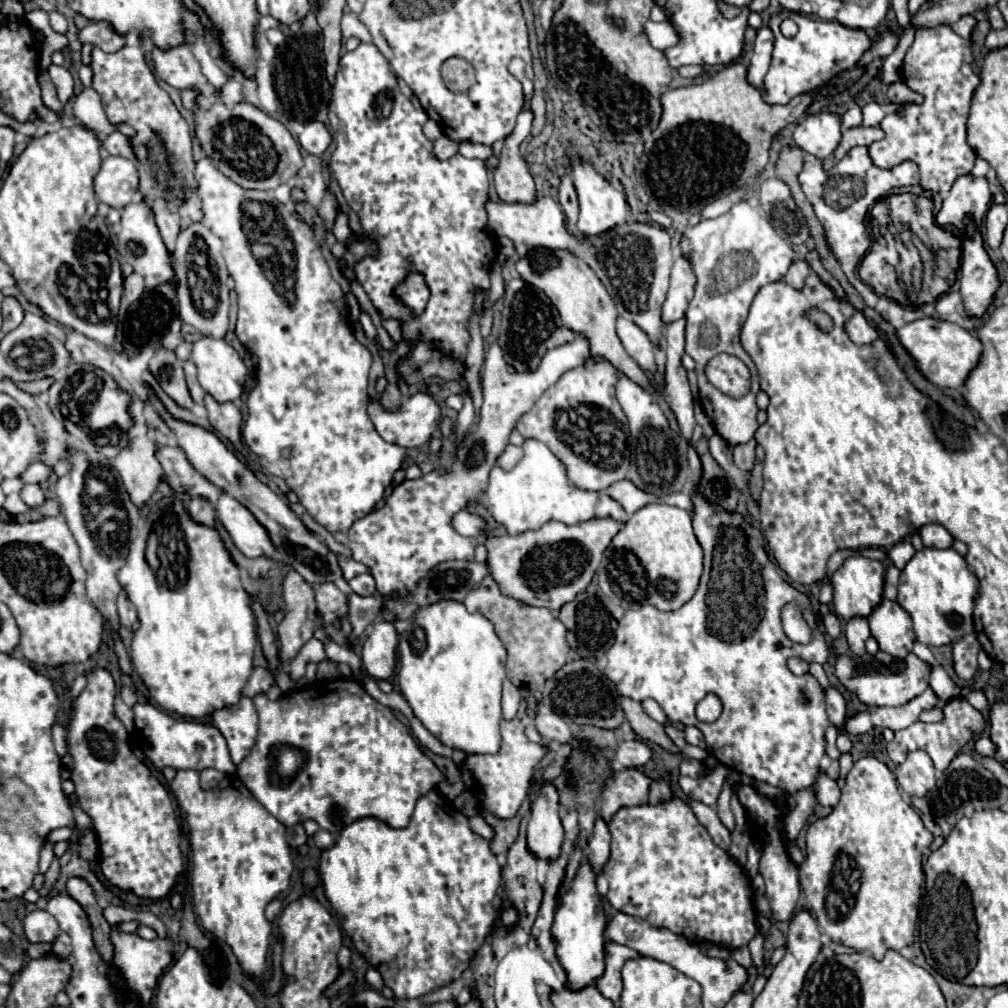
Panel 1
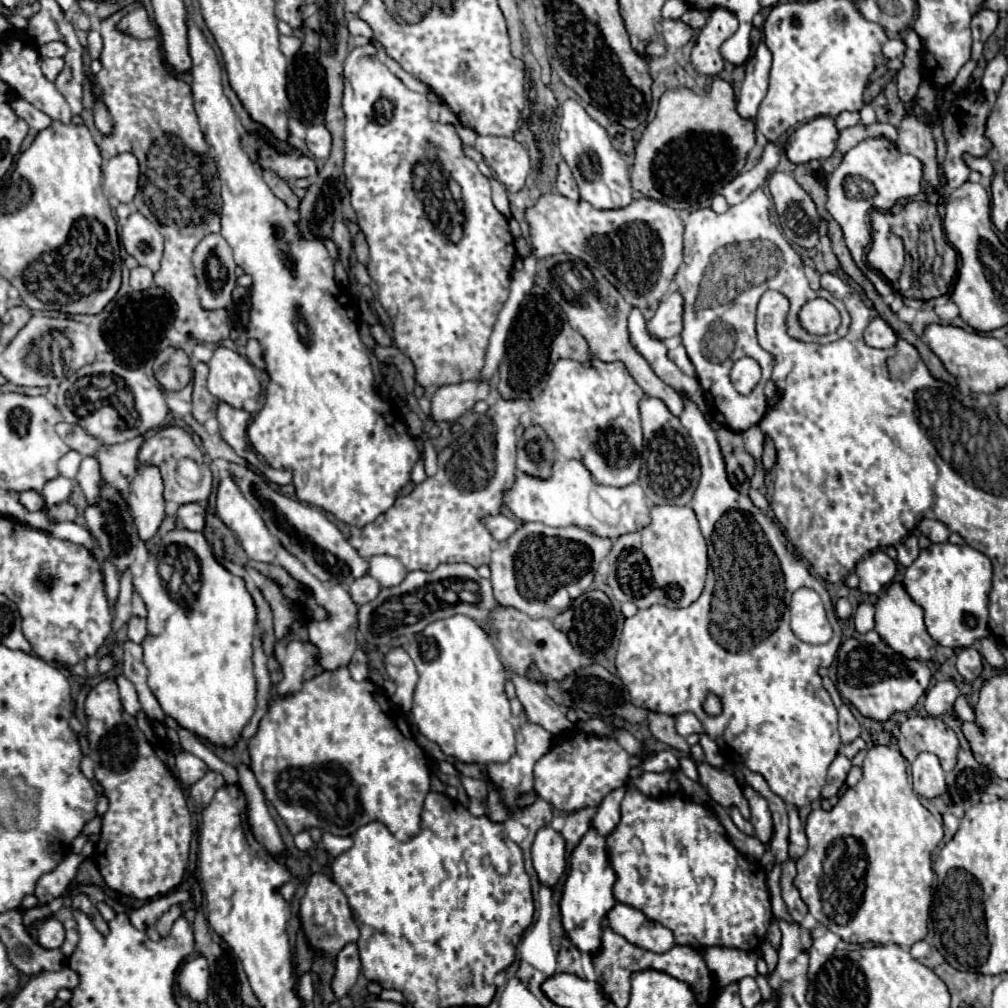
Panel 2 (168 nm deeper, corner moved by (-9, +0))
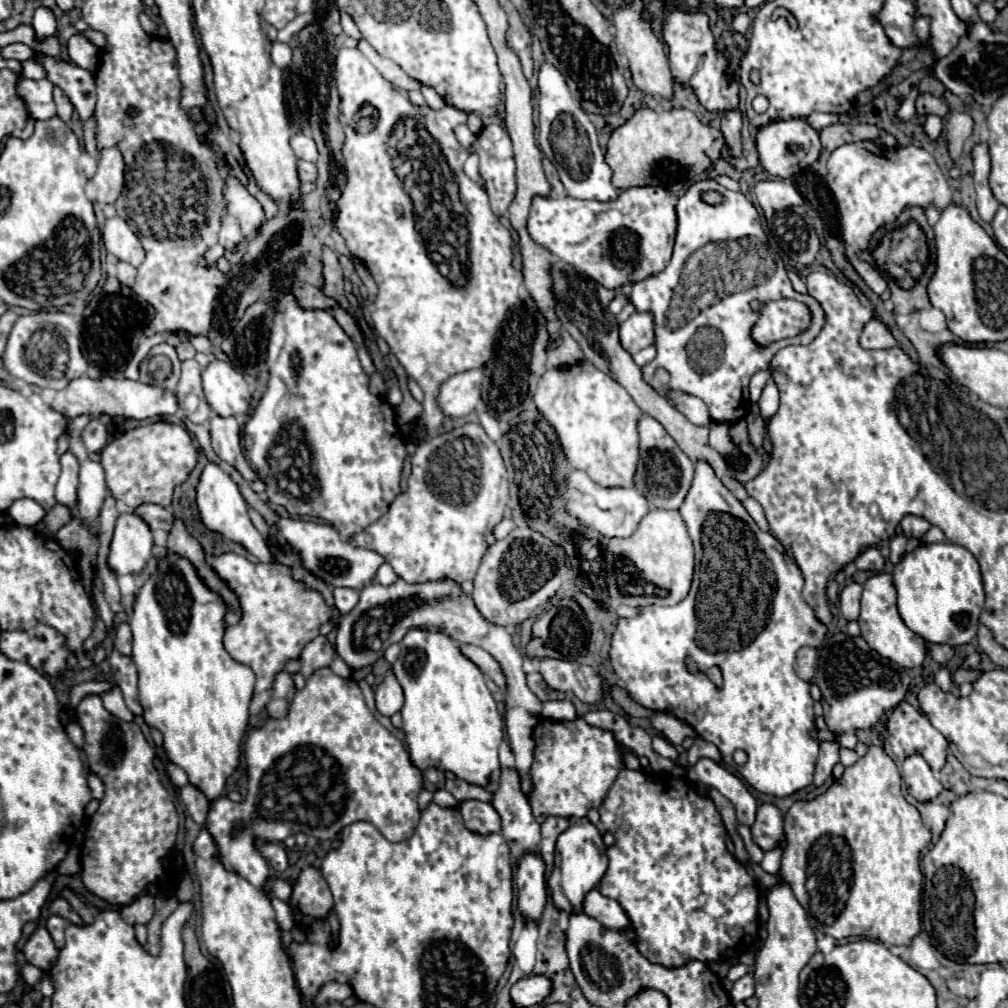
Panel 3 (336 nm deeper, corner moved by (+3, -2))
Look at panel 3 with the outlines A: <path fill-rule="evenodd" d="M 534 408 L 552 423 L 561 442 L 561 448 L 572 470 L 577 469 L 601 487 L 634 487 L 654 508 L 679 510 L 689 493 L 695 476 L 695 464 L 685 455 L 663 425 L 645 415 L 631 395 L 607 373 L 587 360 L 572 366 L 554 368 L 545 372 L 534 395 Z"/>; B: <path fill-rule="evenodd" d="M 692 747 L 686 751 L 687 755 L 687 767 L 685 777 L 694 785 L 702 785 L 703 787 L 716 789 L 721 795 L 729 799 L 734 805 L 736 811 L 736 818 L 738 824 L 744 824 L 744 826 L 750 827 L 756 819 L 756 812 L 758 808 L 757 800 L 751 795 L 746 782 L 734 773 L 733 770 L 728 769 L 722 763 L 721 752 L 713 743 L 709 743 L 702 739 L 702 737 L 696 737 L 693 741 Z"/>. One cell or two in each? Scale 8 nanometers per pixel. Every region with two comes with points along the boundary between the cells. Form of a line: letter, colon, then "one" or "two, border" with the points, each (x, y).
A: two, border (643, 414), (637, 422), (639, 458), (633, 477), (634, 485)
B: two, border (722, 764), (710, 758), (702, 757), (688, 767)

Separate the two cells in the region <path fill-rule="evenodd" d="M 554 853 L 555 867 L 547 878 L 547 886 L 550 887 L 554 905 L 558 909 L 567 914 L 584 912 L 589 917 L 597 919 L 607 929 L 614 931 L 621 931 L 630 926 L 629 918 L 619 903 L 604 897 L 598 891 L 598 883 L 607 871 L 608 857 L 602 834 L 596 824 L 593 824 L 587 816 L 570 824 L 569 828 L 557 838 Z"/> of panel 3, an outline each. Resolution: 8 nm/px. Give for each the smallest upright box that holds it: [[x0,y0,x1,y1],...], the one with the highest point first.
[[547,816,608,914],[582,888,630,931]]

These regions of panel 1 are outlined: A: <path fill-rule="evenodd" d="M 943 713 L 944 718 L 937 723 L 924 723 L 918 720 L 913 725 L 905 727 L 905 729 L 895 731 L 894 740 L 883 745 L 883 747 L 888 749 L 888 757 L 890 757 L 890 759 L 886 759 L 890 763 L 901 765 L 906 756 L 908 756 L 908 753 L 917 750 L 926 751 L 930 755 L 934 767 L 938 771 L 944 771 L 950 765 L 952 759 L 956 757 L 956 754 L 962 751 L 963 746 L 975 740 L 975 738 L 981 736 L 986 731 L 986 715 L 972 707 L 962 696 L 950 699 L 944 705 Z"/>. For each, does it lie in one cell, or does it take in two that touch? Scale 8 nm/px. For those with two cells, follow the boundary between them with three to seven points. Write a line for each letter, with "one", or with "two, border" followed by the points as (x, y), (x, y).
A: one

